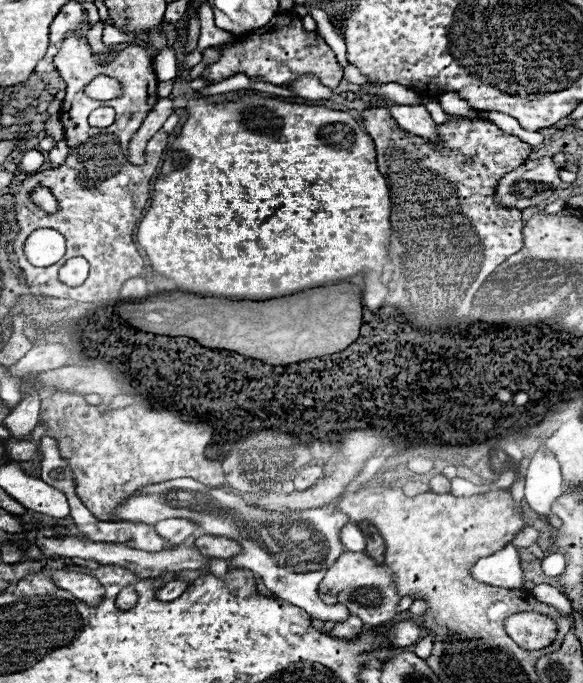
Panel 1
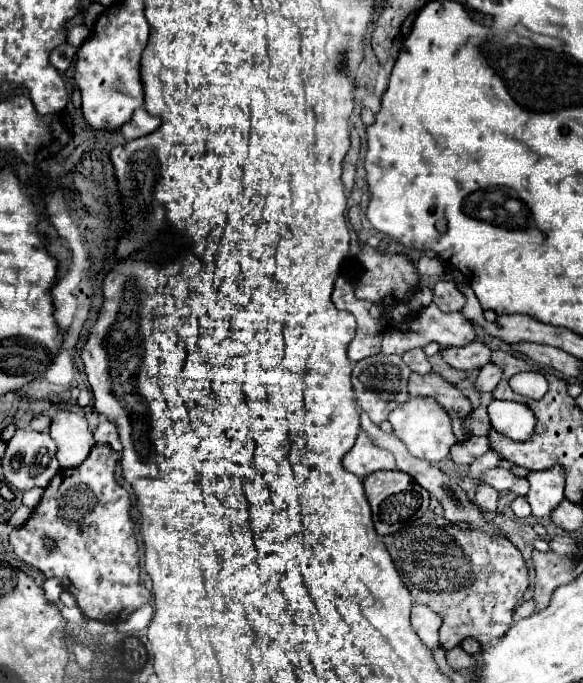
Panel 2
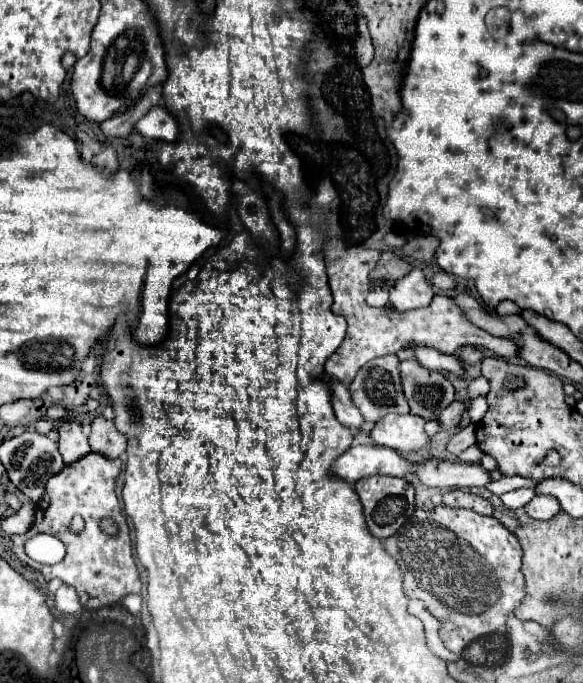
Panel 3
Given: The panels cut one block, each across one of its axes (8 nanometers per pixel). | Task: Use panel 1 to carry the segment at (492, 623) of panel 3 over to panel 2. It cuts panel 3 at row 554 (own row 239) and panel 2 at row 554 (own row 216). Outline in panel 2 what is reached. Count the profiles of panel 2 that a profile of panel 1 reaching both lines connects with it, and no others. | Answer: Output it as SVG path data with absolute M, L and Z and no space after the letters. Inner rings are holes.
M430 514L396 534L384 536L384 544L414 602L426 604L444 618L440 628L444 650L460 646L464 638L476 638L488 646L506 634L514 608L528 588L526 562L508 538L496 538L464 522L452 524Z

